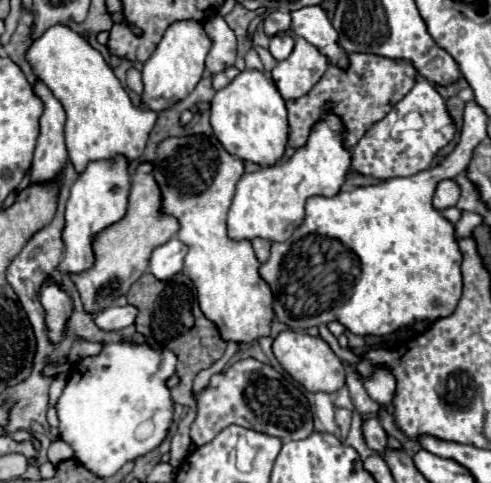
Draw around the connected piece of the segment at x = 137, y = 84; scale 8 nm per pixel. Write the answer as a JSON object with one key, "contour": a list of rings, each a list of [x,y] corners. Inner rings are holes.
{"contour":[[[128,70],[128,74],[126,74],[126,84],[130,86],[130,90],[134,90],[136,94],[142,94],[144,92],[144,86],[142,86],[142,76],[140,76],[140,72],[138,70]]]}

